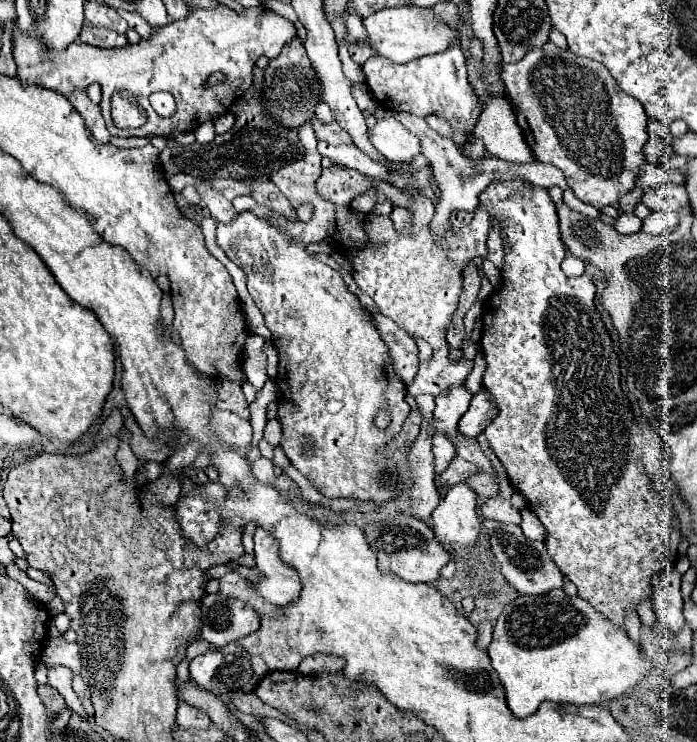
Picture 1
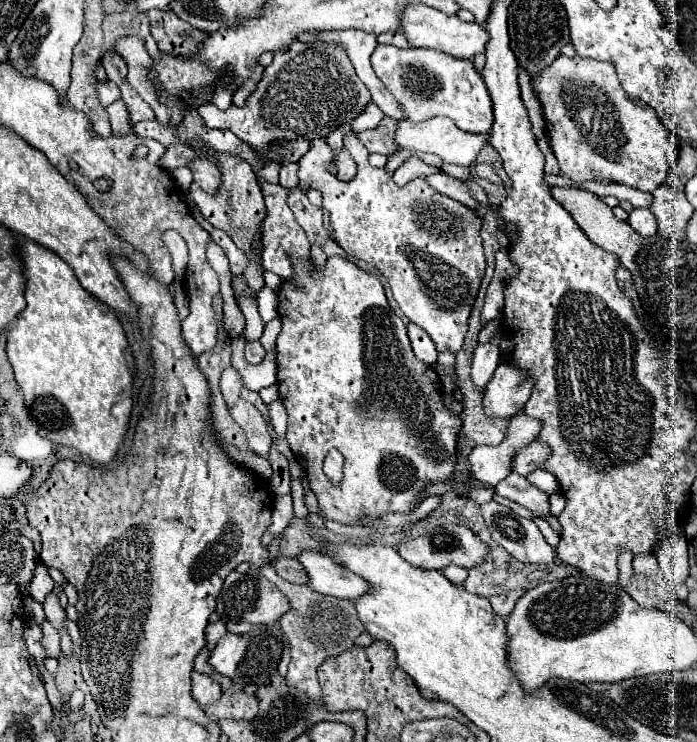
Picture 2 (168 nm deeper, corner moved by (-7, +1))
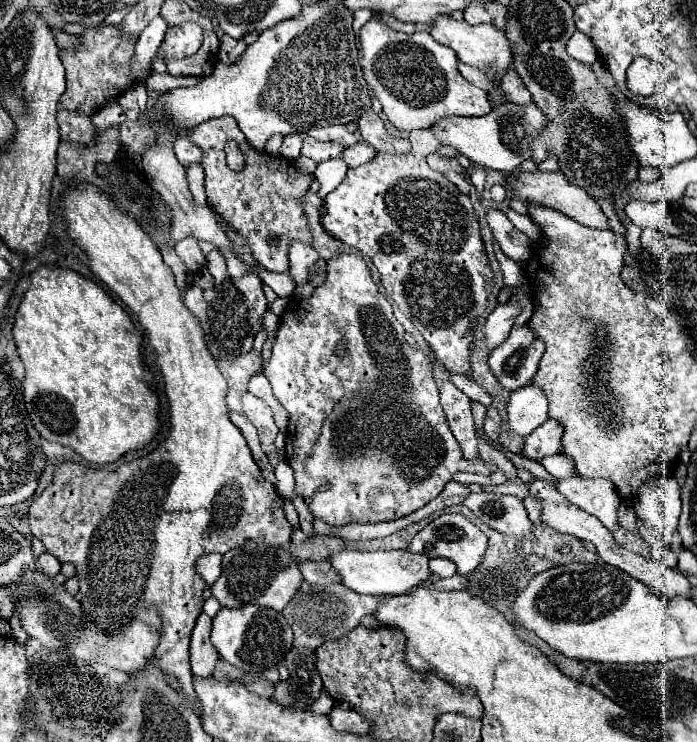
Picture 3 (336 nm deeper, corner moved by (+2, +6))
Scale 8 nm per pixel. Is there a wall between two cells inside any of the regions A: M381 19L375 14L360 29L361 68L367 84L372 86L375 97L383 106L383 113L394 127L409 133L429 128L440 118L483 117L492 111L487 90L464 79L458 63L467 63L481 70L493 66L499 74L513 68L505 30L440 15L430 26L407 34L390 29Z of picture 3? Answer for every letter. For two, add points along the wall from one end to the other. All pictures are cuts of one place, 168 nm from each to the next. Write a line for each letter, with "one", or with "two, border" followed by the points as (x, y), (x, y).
A: two, border (426, 28), (427, 32), (436, 41), (448, 46), (453, 51), (458, 62)

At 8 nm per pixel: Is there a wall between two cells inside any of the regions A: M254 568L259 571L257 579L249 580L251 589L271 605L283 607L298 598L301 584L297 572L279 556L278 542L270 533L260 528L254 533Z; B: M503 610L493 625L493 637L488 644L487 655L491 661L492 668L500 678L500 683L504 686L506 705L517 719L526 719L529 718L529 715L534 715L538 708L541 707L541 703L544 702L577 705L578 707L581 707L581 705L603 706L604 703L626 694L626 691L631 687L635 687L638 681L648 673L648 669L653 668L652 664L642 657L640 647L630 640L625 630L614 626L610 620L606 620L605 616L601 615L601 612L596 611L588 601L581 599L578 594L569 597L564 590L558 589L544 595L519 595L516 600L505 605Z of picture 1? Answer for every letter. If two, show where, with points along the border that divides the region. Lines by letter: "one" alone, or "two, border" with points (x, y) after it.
A: one
B: one

